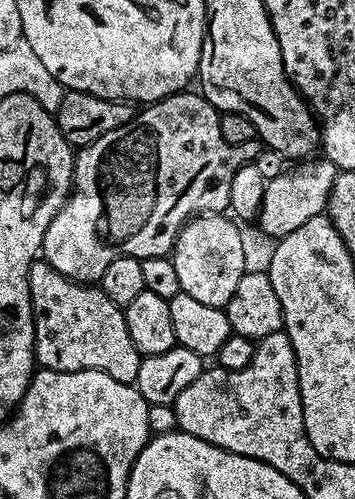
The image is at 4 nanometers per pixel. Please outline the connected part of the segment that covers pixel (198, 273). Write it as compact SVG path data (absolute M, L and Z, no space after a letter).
M222 213L195 216L183 224L183 231L177 236L169 255L173 269L177 271L177 280L181 280L182 293L193 296L193 300L201 300L201 304L227 307L229 296L233 296L241 276L249 269L247 250L238 228Z

